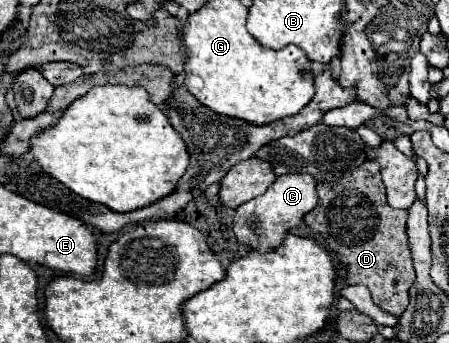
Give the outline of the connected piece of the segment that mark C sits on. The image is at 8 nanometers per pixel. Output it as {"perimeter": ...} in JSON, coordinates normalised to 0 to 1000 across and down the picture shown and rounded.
{"perimeter":[[[635,507],[621,513],[590,566],[537,595],[523,606],[519,636],[519,676],[532,694],[532,706],[559,717],[572,735],[599,735],[626,711],[635,682],[661,659],[675,630],[697,612],[706,595],[706,560],[702,560],[702,525],[697,513],[661,513],[661,507]]]}

